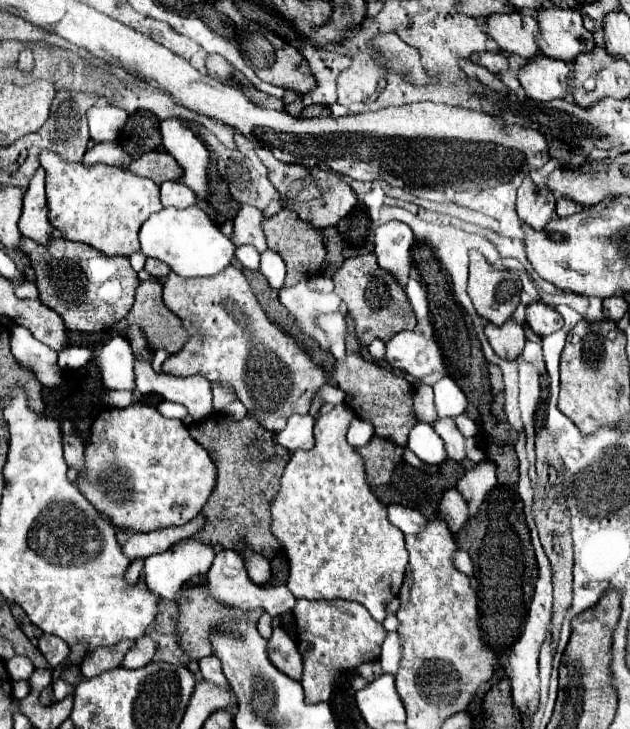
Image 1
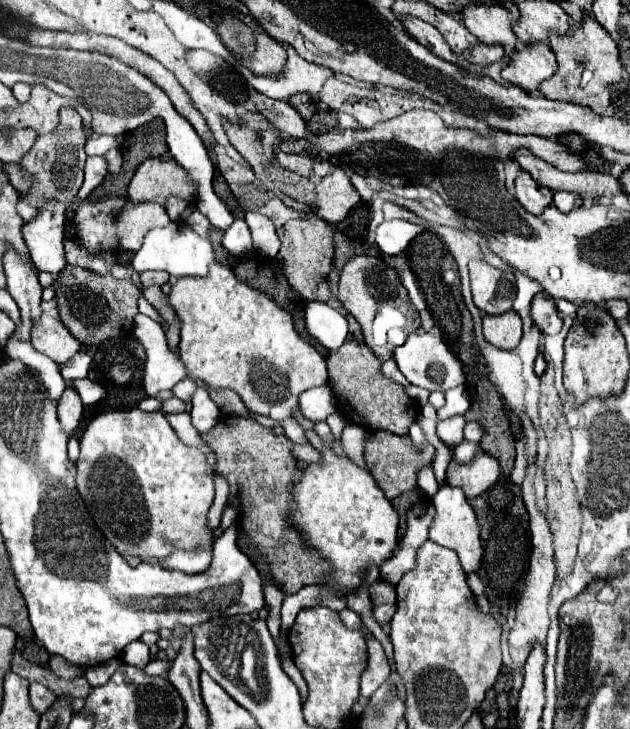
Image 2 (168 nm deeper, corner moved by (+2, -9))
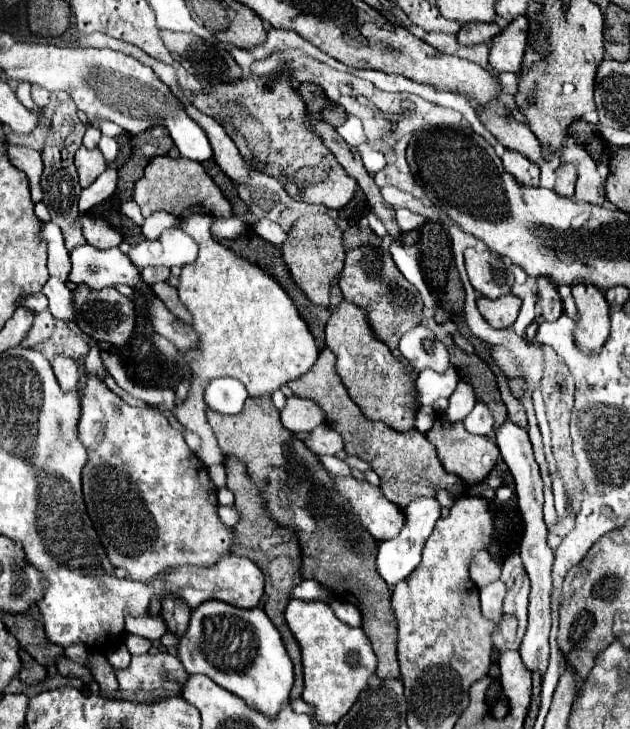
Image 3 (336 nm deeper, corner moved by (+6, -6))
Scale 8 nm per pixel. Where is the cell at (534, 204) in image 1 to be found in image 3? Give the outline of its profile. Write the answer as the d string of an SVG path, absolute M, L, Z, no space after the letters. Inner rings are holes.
M506 151L502 157L504 169L524 187L538 187L540 185L540 169L528 161L526 157L522 157L516 151Z

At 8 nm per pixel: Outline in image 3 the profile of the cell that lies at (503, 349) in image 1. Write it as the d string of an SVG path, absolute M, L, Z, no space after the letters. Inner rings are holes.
M504 295L500 299L486 299L480 297L478 301L478 311L484 315L488 325L494 329L508 329L514 325L522 301L514 295Z

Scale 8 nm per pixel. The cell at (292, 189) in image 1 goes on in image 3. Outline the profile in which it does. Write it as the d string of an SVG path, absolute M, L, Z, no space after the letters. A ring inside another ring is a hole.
M284 71L280 75L280 79L276 81L272 77L272 81L276 83L270 91L266 91L266 83L270 79L266 77L246 77L240 79L236 83L224 83L224 85L216 85L210 93L198 93L194 95L192 103L206 115L210 115L212 119L216 119L224 131L228 133L228 137L236 143L242 159L254 169L260 171L264 175L276 177L284 189L288 189L290 197L296 197L296 201L308 201L308 203L318 203L324 205L328 209L342 209L344 205L350 203L350 199L354 197L354 189L356 189L356 181L342 169L342 165L336 161L336 157L322 145L320 137L314 135L308 125L306 125L306 107L304 101L300 99L300 95L290 87L290 77L288 71Z

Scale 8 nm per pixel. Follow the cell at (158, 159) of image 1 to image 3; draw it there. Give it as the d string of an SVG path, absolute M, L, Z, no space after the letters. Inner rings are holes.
M168 155L164 157L154 157L144 169L142 179L136 181L132 199L140 205L142 215L148 217L154 211L168 211L176 217L190 217L194 213L204 213L204 215L232 215L232 207L226 201L226 197L220 193L220 189L214 185L214 181L208 177L204 167L196 161L178 157L172 159Z

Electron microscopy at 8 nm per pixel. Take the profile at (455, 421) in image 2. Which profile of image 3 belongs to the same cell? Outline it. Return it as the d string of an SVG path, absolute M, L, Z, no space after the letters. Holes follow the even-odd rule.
M460 381L458 387L456 387L456 391L450 397L450 407L446 411L446 419L450 423L458 423L460 419L464 419L474 409L474 405L476 405L474 389L468 383Z

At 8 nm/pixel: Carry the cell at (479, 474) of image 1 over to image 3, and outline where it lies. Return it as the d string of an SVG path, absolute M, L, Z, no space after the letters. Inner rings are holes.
M436 413L436 421L434 427L426 433L428 441L436 447L438 451L438 459L442 463L442 467L460 477L466 485L478 485L486 479L486 475L494 469L496 461L500 459L500 451L496 447L496 443L490 437L482 437L482 435L472 435L464 429L462 423L448 423L444 419L442 413Z

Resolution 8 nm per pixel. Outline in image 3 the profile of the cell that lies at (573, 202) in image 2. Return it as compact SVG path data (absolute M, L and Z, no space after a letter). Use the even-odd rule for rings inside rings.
M574 165L558 167L554 191L562 197L574 197L574 183L576 183L576 167Z

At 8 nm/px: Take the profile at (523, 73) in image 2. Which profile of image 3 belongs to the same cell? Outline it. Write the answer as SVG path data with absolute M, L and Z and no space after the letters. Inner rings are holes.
M518 17L498 37L492 39L490 65L494 67L494 71L520 73L526 43L528 43L528 19Z

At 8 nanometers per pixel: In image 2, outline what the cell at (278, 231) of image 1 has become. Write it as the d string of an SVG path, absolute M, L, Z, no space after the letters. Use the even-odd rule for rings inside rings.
M320 218L288 220L278 230L278 238L282 242L282 248L280 248L276 258L282 264L284 276L288 278L290 286L302 298L314 300L318 284L324 282L328 272L332 270L332 260L334 260L334 230L332 230L332 226Z

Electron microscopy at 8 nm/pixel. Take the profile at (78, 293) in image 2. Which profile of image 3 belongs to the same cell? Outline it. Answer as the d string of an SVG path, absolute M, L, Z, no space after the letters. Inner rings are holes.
M76 285L74 291L74 309L76 309L76 325L82 333L86 333L96 343L124 345L134 331L134 303L120 295L114 287L106 289L88 289L88 285Z

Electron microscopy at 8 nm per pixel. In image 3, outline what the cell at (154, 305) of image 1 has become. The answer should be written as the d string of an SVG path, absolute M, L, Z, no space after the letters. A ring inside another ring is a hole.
M156 283L156 285L152 285L152 291L164 301L164 305L166 305L180 321L192 323L192 317L190 317L188 309L186 309L186 307L180 303L180 299L178 299L176 287L170 287L168 283Z

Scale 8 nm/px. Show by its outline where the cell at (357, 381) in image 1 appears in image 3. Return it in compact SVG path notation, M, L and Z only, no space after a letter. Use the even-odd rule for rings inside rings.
M342 301L338 311L334 311L326 323L326 345L336 355L336 373L364 417L382 421L396 431L408 431L414 427L416 415L412 377L404 373L404 365L390 353L390 349L380 345L372 335L364 311L348 301Z

